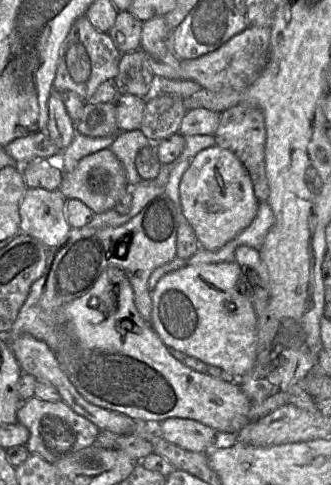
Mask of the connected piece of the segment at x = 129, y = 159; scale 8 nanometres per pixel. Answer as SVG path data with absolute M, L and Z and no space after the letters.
M136 129L119 132L114 142L110 145L109 149L125 169L129 186L134 186L142 180L136 169L135 159L138 151L150 144L155 143L150 141L140 129Z

